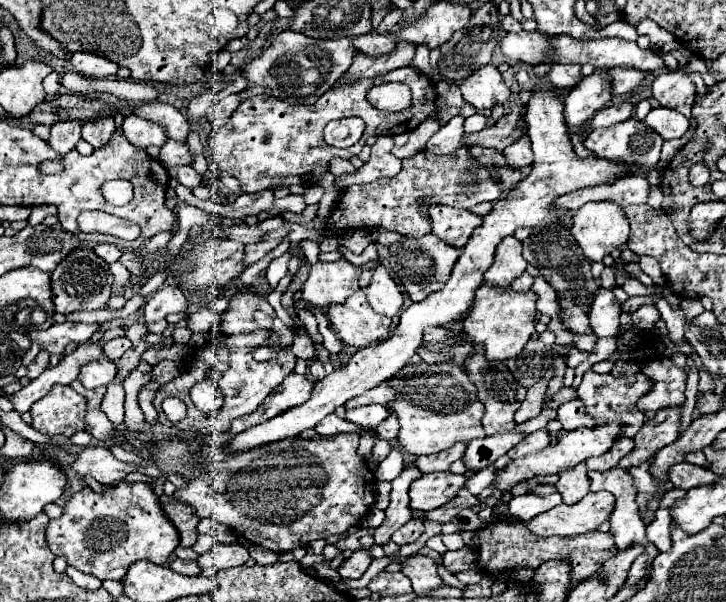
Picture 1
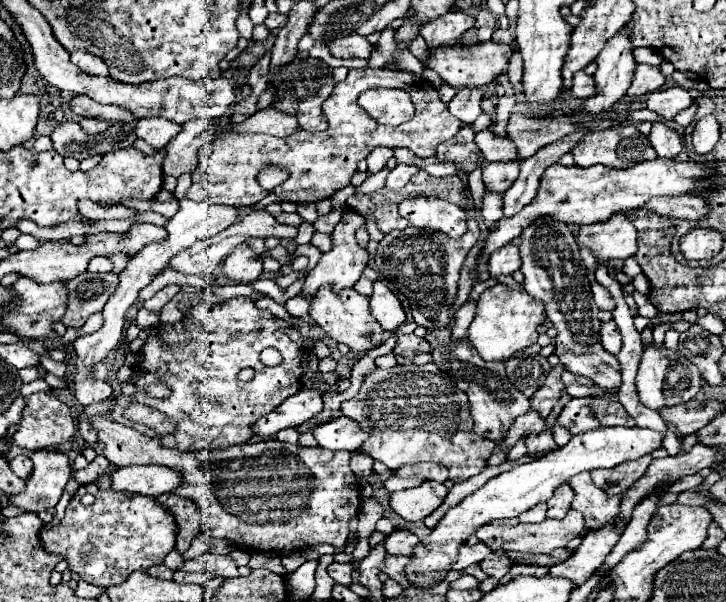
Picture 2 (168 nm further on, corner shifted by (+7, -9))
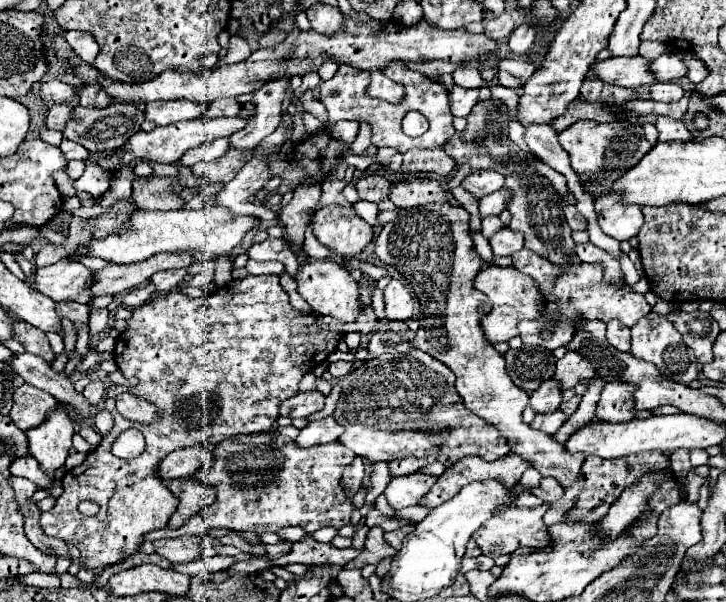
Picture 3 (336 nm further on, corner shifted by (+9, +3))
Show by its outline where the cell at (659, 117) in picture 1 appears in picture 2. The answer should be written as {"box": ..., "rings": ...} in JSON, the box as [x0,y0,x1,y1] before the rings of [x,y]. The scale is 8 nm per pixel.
{"box":[648,122,682,158],"rings":[[[652,122],[652,130],[648,138],[660,158],[674,158],[682,150],[678,132],[666,126],[664,122]]]}

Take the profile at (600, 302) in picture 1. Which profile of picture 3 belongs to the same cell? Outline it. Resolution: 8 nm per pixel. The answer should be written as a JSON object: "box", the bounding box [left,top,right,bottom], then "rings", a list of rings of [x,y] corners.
{"box":[606,320,630,352],"rings":[[[618,320],[608,322],[606,328],[608,328],[608,330],[606,330],[608,342],[610,342],[616,350],[620,350],[620,352],[630,352],[630,328],[624,326],[624,324],[618,322]]]}

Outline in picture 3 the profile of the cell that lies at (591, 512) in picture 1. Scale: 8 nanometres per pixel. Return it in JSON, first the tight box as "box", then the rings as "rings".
{"box":[474,504,550,556],"rings":[[[548,504],[542,506],[534,506],[534,508],[520,508],[520,506],[508,506],[508,508],[500,508],[492,518],[488,518],[478,532],[474,532],[474,540],[478,544],[478,548],[482,550],[484,556],[502,556],[502,554],[512,554],[522,546],[530,546],[530,548],[546,548],[550,544],[550,536],[548,530],[542,522],[544,512],[548,510]]]}

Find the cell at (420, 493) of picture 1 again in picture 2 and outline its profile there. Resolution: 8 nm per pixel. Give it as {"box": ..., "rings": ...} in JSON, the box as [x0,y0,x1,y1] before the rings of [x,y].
{"box":[390,480,448,522],"rings":[[[426,480],[416,488],[394,492],[390,496],[390,506],[404,520],[418,522],[418,520],[424,520],[428,514],[432,514],[444,502],[446,494],[448,494],[448,488],[444,484]]]}

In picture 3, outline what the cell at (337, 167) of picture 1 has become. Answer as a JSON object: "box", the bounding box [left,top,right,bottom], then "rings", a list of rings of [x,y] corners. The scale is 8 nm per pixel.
{"box":[351,122,371,155],"rings":[[[361,122],[356,139],[352,143],[351,151],[354,155],[364,155],[371,145],[371,128],[366,122]]]}

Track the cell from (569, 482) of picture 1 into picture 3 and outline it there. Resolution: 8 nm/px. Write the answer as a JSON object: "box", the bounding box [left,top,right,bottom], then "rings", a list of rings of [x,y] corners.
{"box":[532,478,562,502],"rings":[[[542,478],[540,486],[532,490],[532,494],[536,494],[544,502],[556,502],[562,496],[562,492],[562,486],[554,478]]]}

